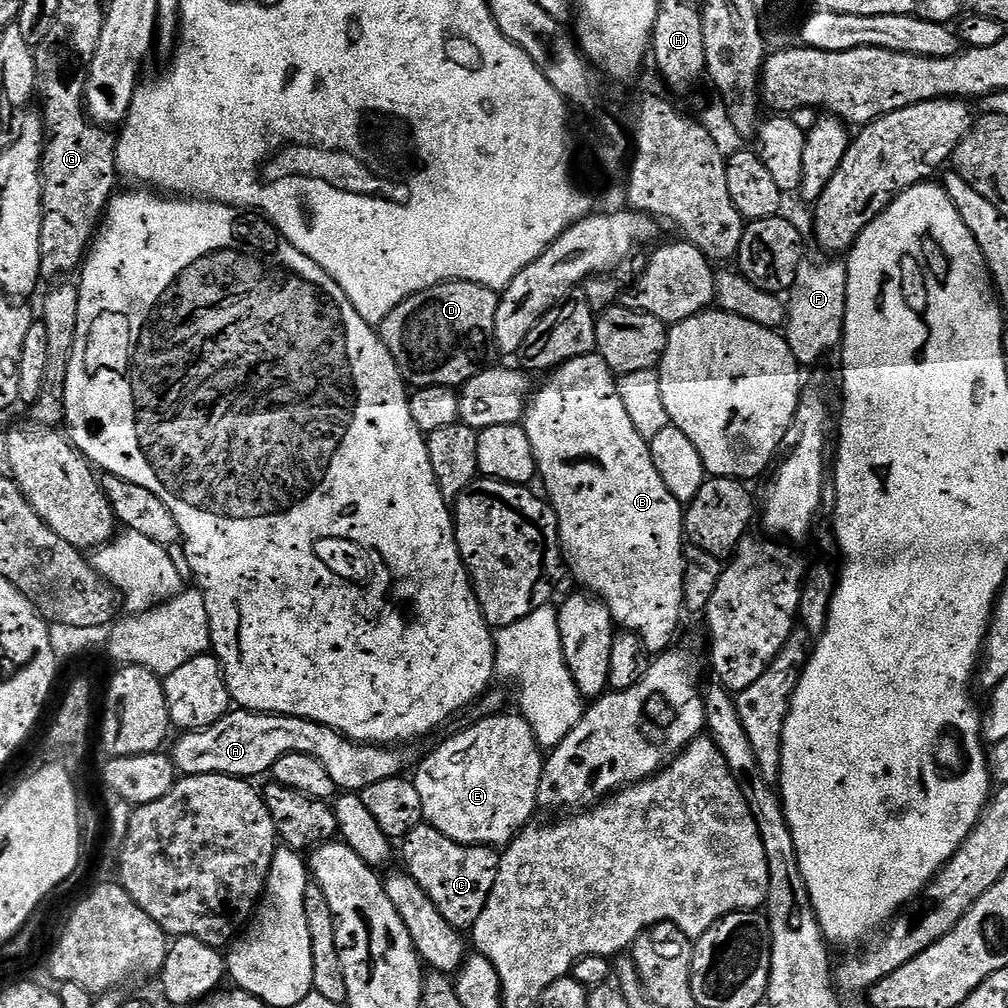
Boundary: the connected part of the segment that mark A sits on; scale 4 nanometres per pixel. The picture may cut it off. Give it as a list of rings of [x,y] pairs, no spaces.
[[[229,711],[214,726],[184,732],[181,740],[170,749],[177,773],[184,776],[222,774],[241,778],[257,778],[271,773],[278,758],[286,754],[310,754],[326,766],[337,789],[344,794],[359,794],[366,786],[394,778],[405,770],[404,756],[400,750],[388,746],[369,746],[349,740],[338,730],[297,716],[274,716],[266,712]]]

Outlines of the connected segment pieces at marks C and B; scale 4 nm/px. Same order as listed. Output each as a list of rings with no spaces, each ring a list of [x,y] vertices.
[[[421,822],[402,837],[404,844],[403,867],[426,890],[426,894],[438,906],[438,914],[450,922],[450,926],[461,930],[471,930],[478,922],[478,914],[494,890],[498,878],[501,853],[496,848],[484,848],[473,844],[459,844],[446,838],[434,826]]]
[[[599,354],[574,358],[560,365],[547,377],[544,385],[535,389],[530,400],[530,407],[525,411],[522,427],[526,430],[526,438],[530,438],[530,446],[534,450],[536,459],[536,471],[539,479],[544,479],[546,499],[556,512],[556,521],[560,527],[560,550],[563,563],[572,571],[572,576],[580,584],[585,584],[585,589],[591,590],[599,599],[604,601],[605,606],[610,610],[613,621],[623,631],[638,634],[642,642],[646,642],[648,651],[653,654],[668,651],[673,647],[676,631],[680,628],[680,619],[686,616],[684,606],[684,550],[686,537],[684,534],[684,510],[685,505],[680,503],[670,490],[666,490],[666,482],[662,482],[662,474],[654,466],[654,458],[650,451],[649,441],[634,430],[634,422],[630,422],[625,408],[622,406],[622,398],[618,398],[617,377],[612,369],[606,366],[606,362]]]

